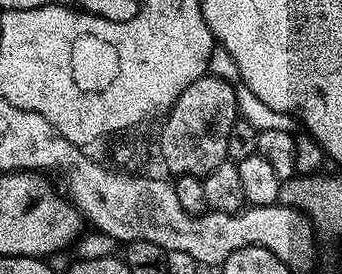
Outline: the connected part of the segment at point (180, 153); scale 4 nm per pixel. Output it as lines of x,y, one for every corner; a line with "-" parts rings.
208,73
189,83
174,106
165,112
166,124
158,147
171,176
191,175
202,179
216,165
227,162
228,137
232,134
232,125
240,118
234,88
233,84

